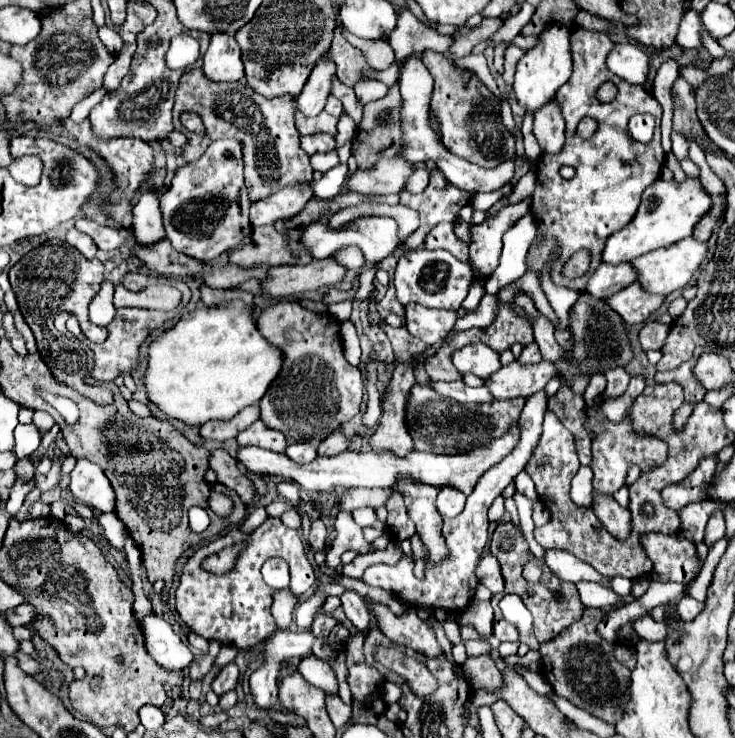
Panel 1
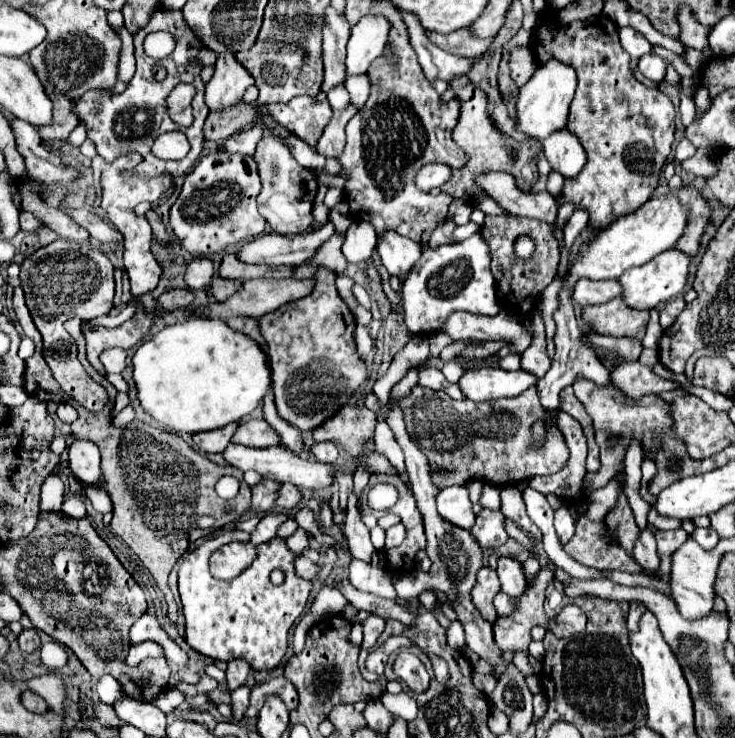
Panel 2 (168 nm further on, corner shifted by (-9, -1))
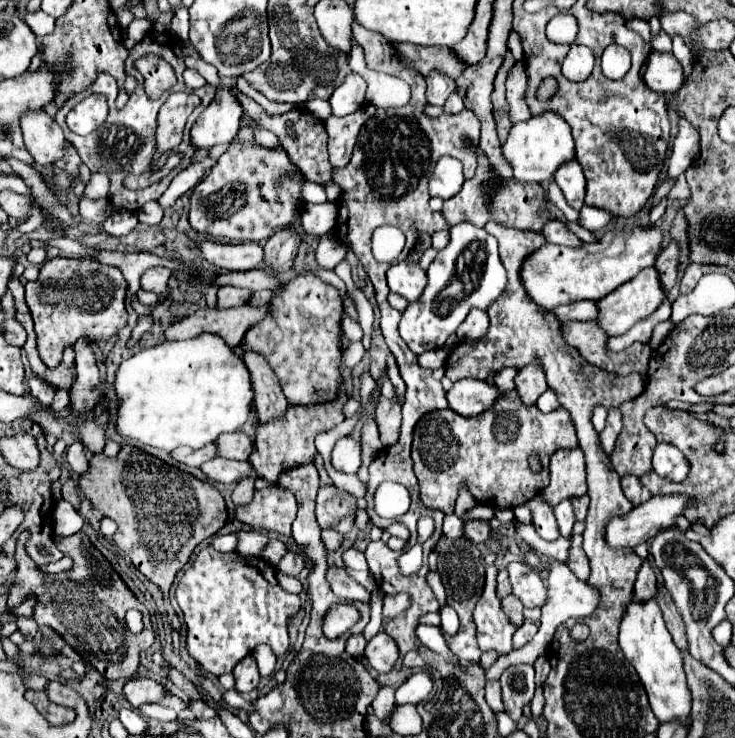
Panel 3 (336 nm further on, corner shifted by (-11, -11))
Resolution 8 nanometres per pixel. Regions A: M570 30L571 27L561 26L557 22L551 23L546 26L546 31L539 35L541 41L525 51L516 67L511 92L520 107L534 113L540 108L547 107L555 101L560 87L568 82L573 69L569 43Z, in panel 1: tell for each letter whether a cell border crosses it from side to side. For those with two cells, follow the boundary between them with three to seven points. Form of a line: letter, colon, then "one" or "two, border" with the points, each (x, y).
A: one

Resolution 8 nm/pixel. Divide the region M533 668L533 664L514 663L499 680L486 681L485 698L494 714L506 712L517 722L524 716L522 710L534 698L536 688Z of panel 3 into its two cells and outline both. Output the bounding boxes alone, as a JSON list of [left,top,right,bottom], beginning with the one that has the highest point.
[[498,663,536,722],[485,680,504,714]]

